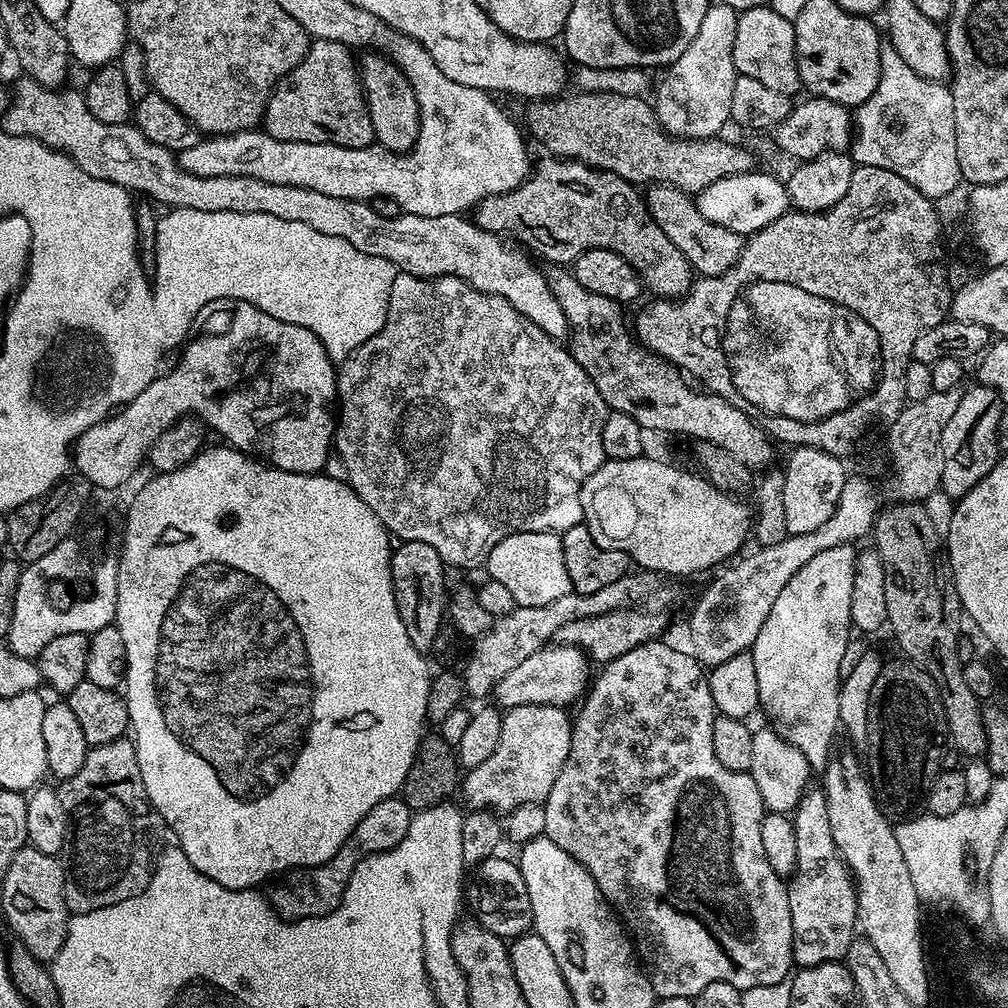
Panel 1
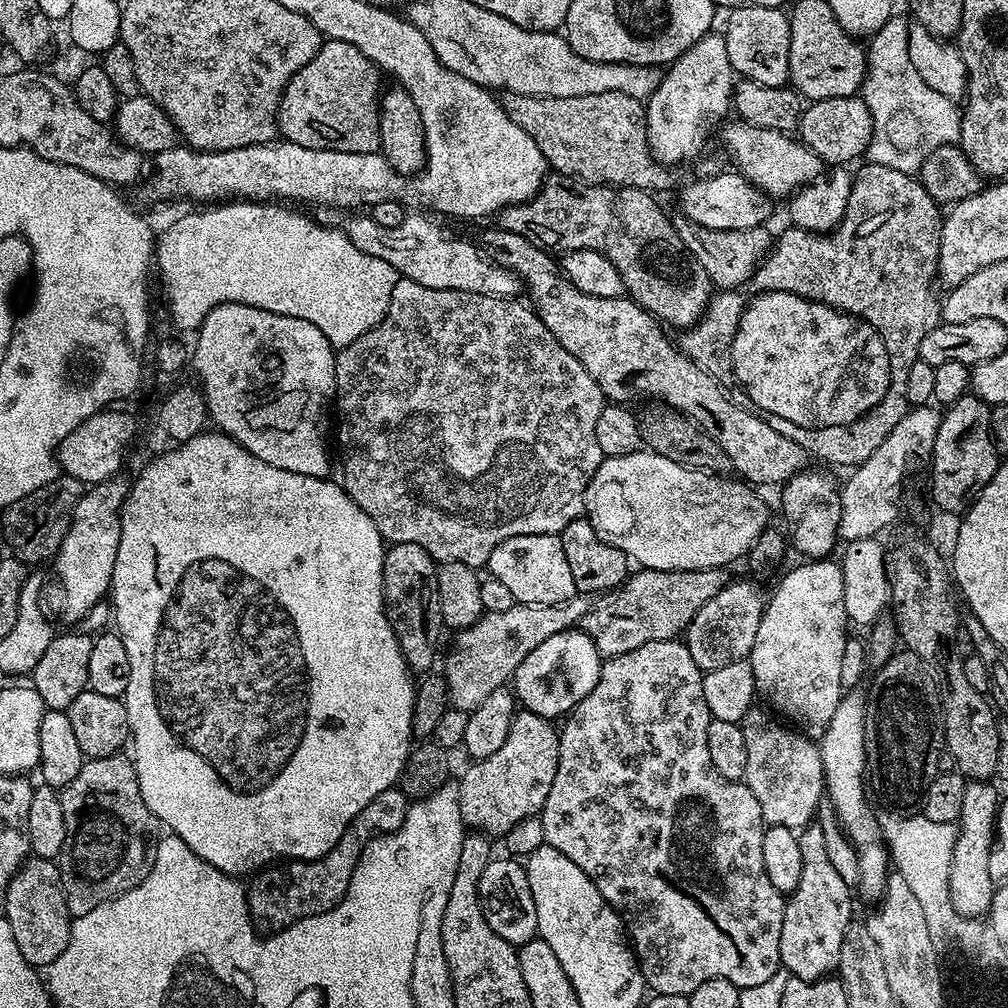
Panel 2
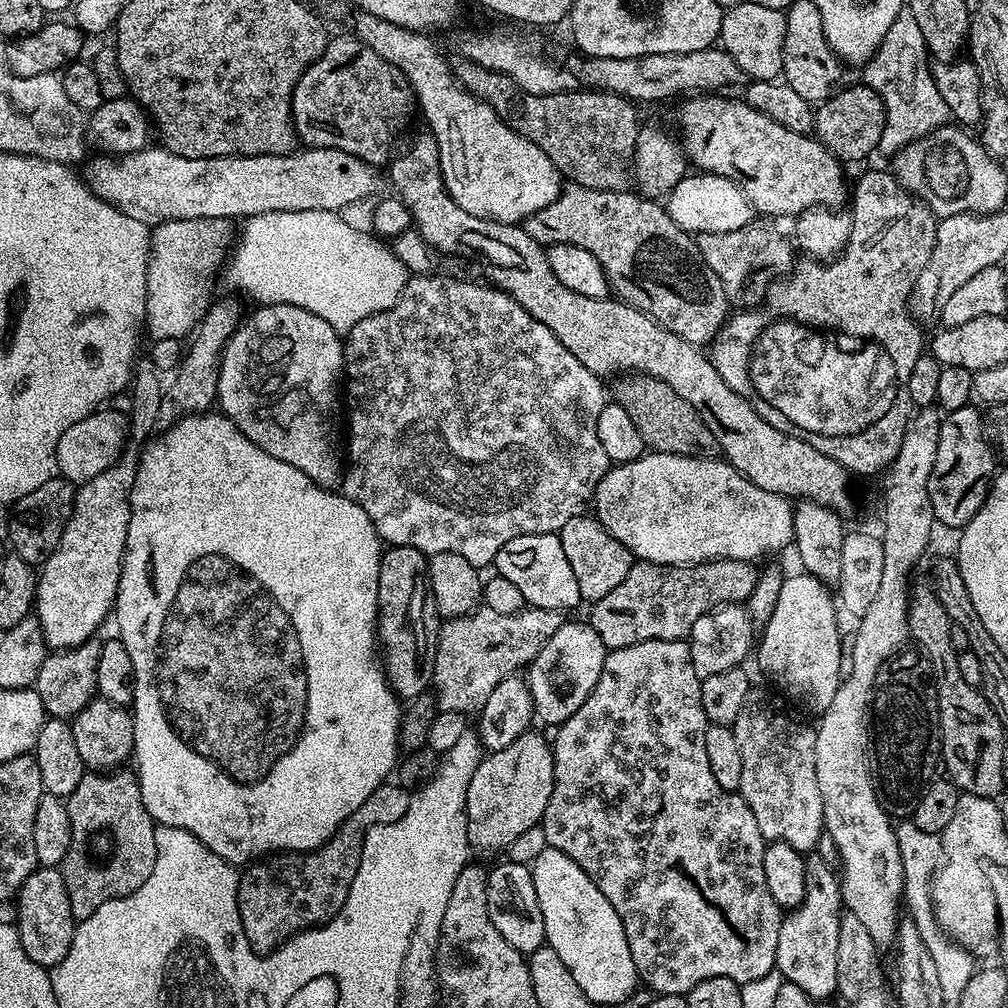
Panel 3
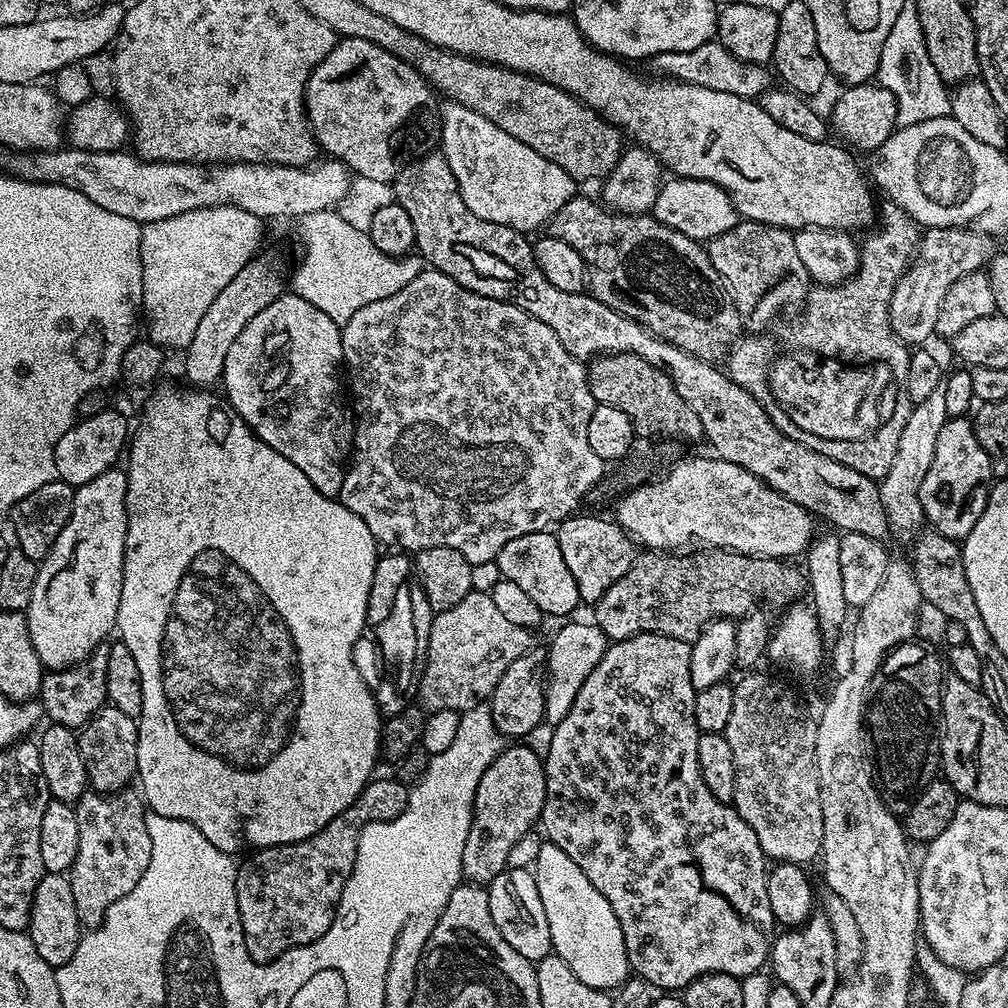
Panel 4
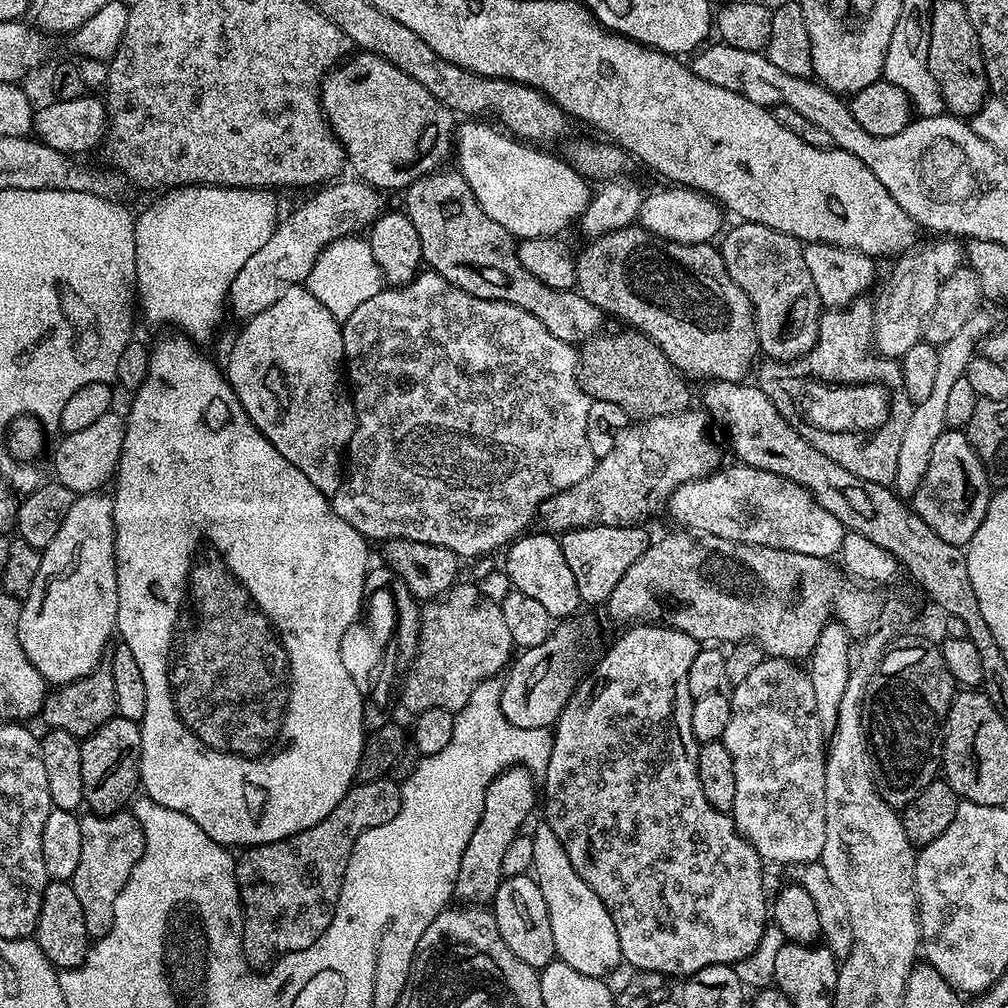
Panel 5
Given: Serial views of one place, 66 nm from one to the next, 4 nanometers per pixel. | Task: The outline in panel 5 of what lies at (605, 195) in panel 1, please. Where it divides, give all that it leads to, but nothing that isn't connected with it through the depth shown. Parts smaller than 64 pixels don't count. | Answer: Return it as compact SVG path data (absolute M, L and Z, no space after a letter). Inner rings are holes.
M639 226L619 228L613 232L607 232L601 236L589 239L587 243L588 245L581 252L578 252L578 259L576 261L578 291L582 298L586 298L586 302L598 306L605 313L613 312L614 315L621 316L628 323L625 325L631 326L633 329L639 330L644 335L650 337L664 351L666 358L676 367L677 372L685 377L701 376L701 381L704 382L714 380L734 380L740 382L747 377L744 375L747 374L748 367L752 364L752 359L758 356L756 320L752 316L752 303L748 295L742 290L742 286L738 286L738 282L734 282L734 278L730 278L730 274L720 257L720 249L715 243L679 244L673 240L661 240L654 233L647 232L645 228Z

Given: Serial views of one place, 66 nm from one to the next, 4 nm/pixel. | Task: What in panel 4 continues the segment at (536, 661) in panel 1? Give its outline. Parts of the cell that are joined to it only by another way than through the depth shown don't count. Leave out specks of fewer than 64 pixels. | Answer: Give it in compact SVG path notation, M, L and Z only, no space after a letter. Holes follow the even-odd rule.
M594 622L588 624L568 624L556 632L552 645L546 652L546 675L544 682L544 719L555 726L570 714L570 706L574 706L574 698L578 698L578 690L582 690L582 682L590 678L590 670L602 662L602 654L608 649L610 641L604 631Z

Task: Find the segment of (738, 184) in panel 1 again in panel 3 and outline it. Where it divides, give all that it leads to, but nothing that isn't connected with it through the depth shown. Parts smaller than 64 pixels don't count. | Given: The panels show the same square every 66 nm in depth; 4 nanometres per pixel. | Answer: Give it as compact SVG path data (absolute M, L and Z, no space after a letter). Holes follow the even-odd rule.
M709 172L685 174L668 193L666 207L670 218L674 218L680 229L689 234L722 234L726 230L738 230L738 226L746 226L754 220L752 204L746 194L742 194L740 187L730 182L730 178L722 178Z

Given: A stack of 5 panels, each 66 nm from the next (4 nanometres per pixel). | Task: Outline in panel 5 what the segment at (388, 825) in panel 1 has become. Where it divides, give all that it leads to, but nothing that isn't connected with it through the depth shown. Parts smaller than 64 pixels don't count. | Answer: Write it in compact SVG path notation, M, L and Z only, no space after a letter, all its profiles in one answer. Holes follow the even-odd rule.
M392 778L356 782L348 789L346 798L342 798L342 802L334 806L332 813L322 818L318 826L310 826L310 830L302 830L278 842L254 844L241 851L244 853L236 860L236 884L241 893L246 894L246 903L242 908L245 919L244 955L248 957L251 968L267 970L288 952L309 948L318 942L318 938L330 926L333 905L339 900L355 840L368 828L388 825L391 820L395 820L401 806L400 784L392 781Z

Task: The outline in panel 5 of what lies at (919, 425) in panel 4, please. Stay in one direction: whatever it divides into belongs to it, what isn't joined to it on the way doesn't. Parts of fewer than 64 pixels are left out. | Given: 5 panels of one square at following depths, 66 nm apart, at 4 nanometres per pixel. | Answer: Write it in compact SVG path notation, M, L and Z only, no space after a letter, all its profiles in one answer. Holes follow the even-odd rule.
M984 310L977 311L970 317L966 326L950 338L950 342L939 345L940 357L938 358L938 370L936 372L933 390L929 397L922 402L913 405L913 410L903 421L904 433L898 436L898 470L894 481L894 491L901 498L911 498L918 490L918 486L926 474L926 466L930 466L930 454L934 450L934 442L946 431L946 407L952 383L958 382L958 378L964 375L964 367L973 359L975 350L989 332L993 331L994 323Z

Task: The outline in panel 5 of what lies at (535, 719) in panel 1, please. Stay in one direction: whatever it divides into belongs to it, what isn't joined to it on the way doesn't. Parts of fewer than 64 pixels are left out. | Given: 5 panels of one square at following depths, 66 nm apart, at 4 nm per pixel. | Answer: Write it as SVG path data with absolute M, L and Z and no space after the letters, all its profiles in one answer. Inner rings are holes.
M519 766L508 768L492 779L484 791L484 805L478 826L474 826L474 834L470 834L470 842L466 842L460 855L454 893L457 901L468 906L488 906L493 903L495 892L505 878L502 874L502 857L506 854L506 846L510 846L510 842L521 835L523 828L520 827L535 804L537 807L538 784L528 769Z

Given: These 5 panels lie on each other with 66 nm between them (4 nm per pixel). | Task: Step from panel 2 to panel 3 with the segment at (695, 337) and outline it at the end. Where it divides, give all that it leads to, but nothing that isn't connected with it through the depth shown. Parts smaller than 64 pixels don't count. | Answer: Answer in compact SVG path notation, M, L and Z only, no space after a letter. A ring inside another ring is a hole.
M767 290L761 308L762 314L733 313L725 320L723 327L716 332L710 345L710 359L715 369L718 370L719 376L735 393L750 401L752 408L759 415L764 413L764 404L768 404L768 408L772 408L772 412L776 414L782 412L770 398L766 398L762 394L762 390L758 388L756 378L754 378L754 362L756 362L756 354L758 354L758 348L760 348L764 336L772 328L782 326L782 324L796 326L802 332L814 334L814 336L822 338L824 342L828 342L828 346L832 346L834 350L850 354L850 356L864 354L870 348L884 354L892 366L892 382L890 382L890 392L888 392L890 398L884 400L882 406L878 406L878 412L888 412L892 416L892 408L896 408L896 404L900 404L900 396L909 394L910 376L900 376L900 368L896 368L896 356L892 356L892 352L888 352L888 344L884 344L884 340L880 340L880 336L876 336L876 332L872 332L872 336L868 336L868 332L852 332L852 328L844 328L844 324L828 324L828 320L824 320L824 324L816 324L816 320L800 320L800 316L796 316L796 312L792 312L792 308L796 308L796 304L772 304L772 293Z

